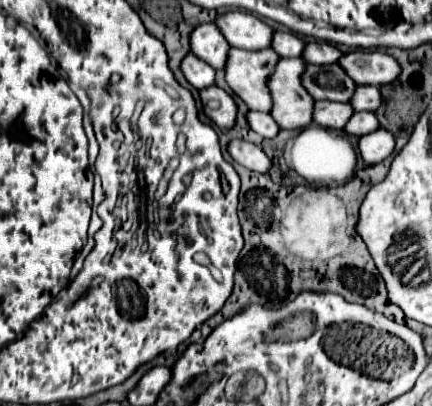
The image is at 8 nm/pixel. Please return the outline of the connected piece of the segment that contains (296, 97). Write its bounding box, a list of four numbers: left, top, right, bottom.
[270,59,314,129]

